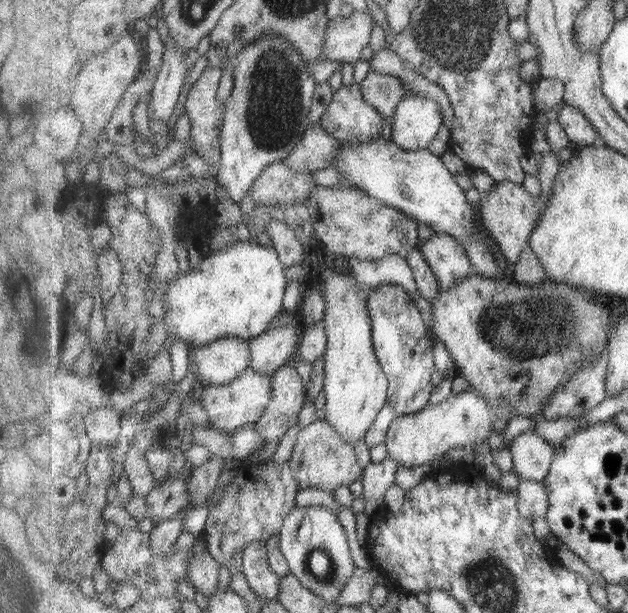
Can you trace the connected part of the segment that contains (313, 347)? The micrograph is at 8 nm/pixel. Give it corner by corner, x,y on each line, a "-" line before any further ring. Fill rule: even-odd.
324,319
318,324
303,327
301,333
295,361
301,360
313,364
318,358
324,357
328,348
328,334
326,334

